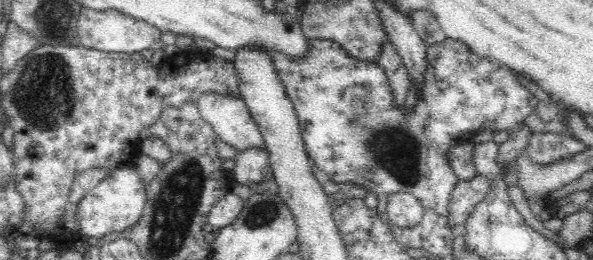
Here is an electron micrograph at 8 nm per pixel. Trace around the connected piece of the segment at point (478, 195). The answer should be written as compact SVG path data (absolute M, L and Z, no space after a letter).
M479 173L467 180L458 179L449 203L449 223L452 228L463 226L473 213L476 204L486 198L489 189L490 180Z

